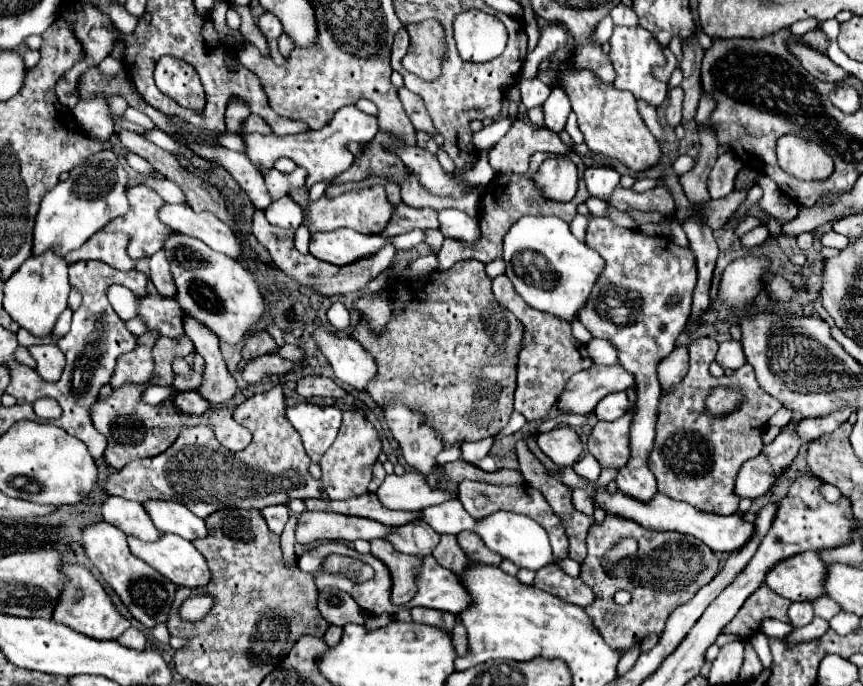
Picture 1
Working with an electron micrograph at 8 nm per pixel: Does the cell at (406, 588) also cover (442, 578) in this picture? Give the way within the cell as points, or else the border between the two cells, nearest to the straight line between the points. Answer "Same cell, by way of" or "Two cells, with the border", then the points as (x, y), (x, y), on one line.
Two cells, with the border (401, 608), (405, 606), (407, 603), (411, 602), (411, 600), (414, 600), (414, 597), (417, 595), (417, 581), (420, 571), (422, 569), (424, 557)

